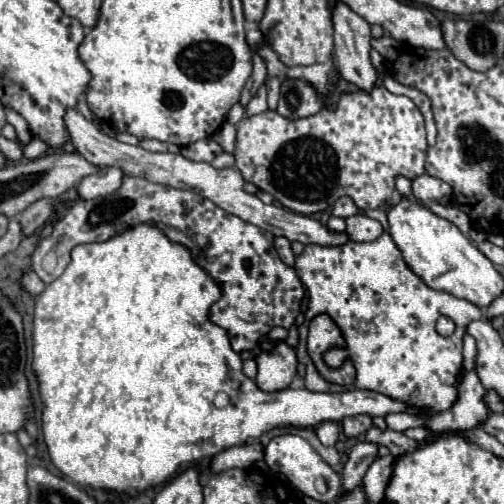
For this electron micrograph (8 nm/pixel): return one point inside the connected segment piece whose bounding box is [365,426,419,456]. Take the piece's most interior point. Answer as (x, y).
(399, 444)

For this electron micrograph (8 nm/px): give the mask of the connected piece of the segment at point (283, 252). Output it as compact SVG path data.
M277 236L275 238L275 248L277 248L277 254L281 256L281 260L285 260L285 264L289 264L289 266L295 264L295 256L291 252L291 242L287 238Z

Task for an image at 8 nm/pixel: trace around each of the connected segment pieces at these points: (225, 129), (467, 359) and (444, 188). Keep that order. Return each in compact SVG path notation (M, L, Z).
M225 122L217 132L215 132L215 140L223 146L225 152L233 152L235 148L235 126Z
M465 336L463 340L463 372L473 370L475 366L475 358L477 358L477 348L475 348L475 340L471 336Z
M429 174L419 176L417 180L413 180L413 196L419 202L435 202L443 196L451 196L451 186L439 178L433 178Z

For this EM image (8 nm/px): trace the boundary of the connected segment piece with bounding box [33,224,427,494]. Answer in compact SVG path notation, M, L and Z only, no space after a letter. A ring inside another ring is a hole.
M137 224L121 234L111 236L105 242L89 242L89 244L77 244L71 250L71 262L65 268L65 272L53 280L37 298L35 304L35 328L33 328L33 370L39 378L39 392L41 400L45 404L43 410L43 436L49 448L49 456L53 464L75 484L81 486L93 486L93 488L113 488L117 492L141 492L149 486L165 482L171 474L177 472L177 468L185 462L197 462L205 456L215 456L221 450L227 450L231 446L245 444L247 438L259 438L263 432L269 432L277 426L301 426L301 428L313 428L321 422L341 422L343 418L357 416L357 414L369 414L369 416L387 416L393 412L409 412L409 414L423 414L427 410L413 408L407 402L393 400L385 394L373 392L373 390L349 390L343 394L319 394L309 392L305 388L293 390L277 390L277 392L263 392L251 378L247 378L241 370L243 360L241 356L231 348L227 332L213 324L209 320L209 308L221 298L221 286L215 282L197 262L193 262L191 252L177 242L171 242L157 226L151 224Z

